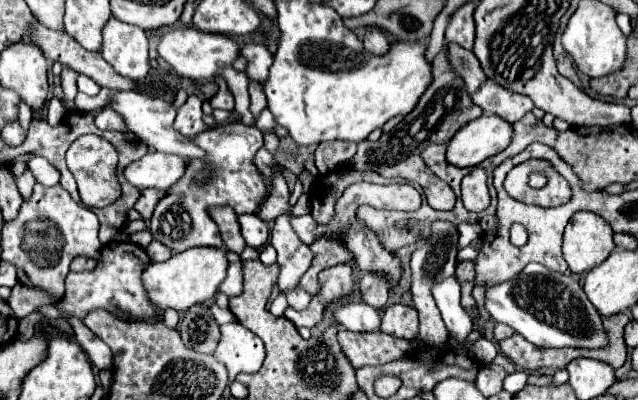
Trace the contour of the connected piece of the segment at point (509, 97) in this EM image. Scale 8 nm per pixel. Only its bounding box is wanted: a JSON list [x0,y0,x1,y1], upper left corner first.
[471,80,533,124]

